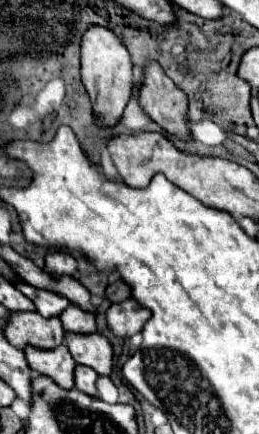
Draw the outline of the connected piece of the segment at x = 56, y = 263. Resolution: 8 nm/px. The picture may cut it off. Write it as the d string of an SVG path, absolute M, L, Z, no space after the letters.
M55 251L45 257L45 271L51 271L53 277L61 277L61 275L75 277L77 261L65 251Z

